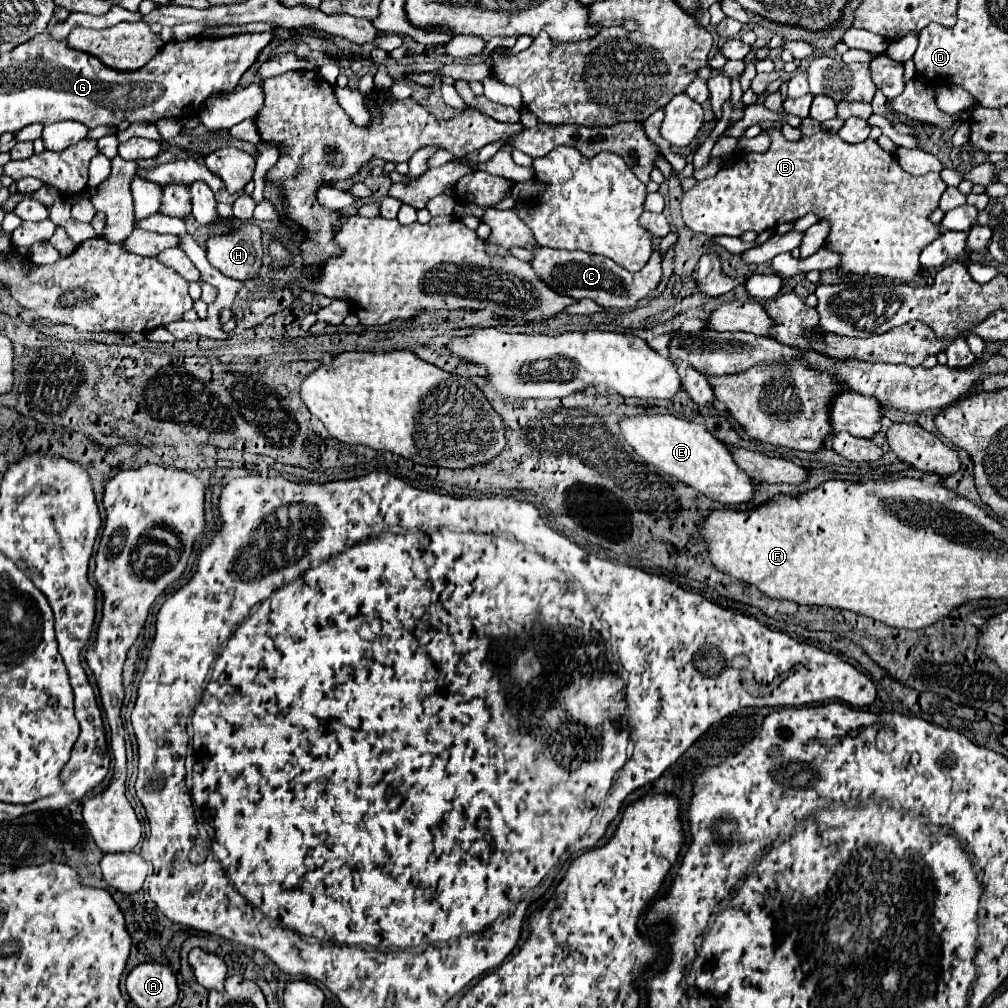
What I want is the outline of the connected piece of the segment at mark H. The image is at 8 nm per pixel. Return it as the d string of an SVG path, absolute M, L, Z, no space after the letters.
M247 224L233 234L221 234L207 240L207 260L221 274L235 280L257 278L261 268L261 230Z

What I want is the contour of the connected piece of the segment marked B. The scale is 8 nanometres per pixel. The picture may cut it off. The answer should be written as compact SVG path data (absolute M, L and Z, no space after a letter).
M773 128L773 130L767 130L769 136L771 136L771 148L765 152L765 154L739 154L733 168L721 168L713 178L707 178L707 180L697 180L695 186L691 190L687 190L681 198L681 212L683 212L683 222L687 224L687 228L691 228L693 232L703 232L703 234L709 234L709 236L741 236L745 230L753 230L753 232L763 232L763 230L769 230L773 226L779 226L783 222L795 222L799 220L801 216L805 216L807 212L815 212L821 220L829 220L831 222L831 234L827 238L827 248L835 250L841 254L841 268L845 272L851 272L851 274L867 274L867 276L885 276L885 278L891 278L891 280L899 280L899 282L911 282L917 274L919 274L919 252L929 244L933 242L937 236L939 236L939 228L927 218L931 214L931 210L935 210L939 206L939 198L943 194L943 190L947 188L947 184L943 182L941 174L925 174L925 176L913 176L913 174L907 174L899 162L895 160L895 156L887 154L885 150L879 148L879 144L875 140L865 140L861 144L845 144L837 134L827 134L827 132L819 132L811 138L801 138L799 142L789 142L783 138L781 130Z

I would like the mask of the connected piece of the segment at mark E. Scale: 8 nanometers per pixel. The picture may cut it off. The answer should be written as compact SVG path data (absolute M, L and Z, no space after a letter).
M657 414L623 418L621 432L645 462L657 466L669 476L679 478L683 484L703 492L707 498L735 506L749 504L753 500L753 480L737 466L729 448L713 434L709 434L705 426L675 418L671 414Z

